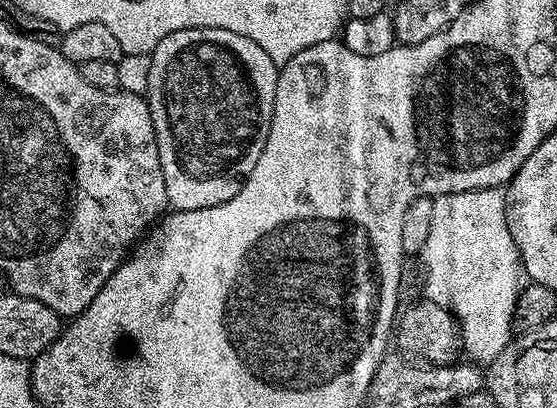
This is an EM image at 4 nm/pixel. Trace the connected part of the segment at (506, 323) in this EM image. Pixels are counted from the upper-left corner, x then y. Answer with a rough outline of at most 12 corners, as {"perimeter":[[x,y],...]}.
{"perimeter":[[503,187],[437,195],[425,295],[488,365],[525,286]]}

